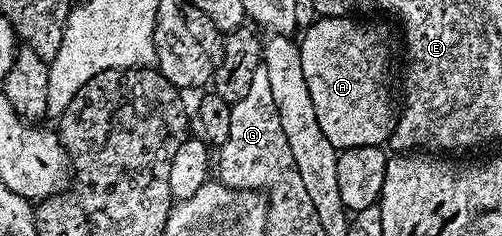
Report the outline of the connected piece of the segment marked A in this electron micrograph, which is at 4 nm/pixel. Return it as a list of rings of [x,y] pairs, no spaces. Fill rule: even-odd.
[[[350,16],[346,17],[324,17],[316,20],[314,23],[306,26],[307,33],[301,40],[299,45],[299,58],[301,59],[301,71],[305,77],[305,83],[309,89],[309,95],[313,101],[317,123],[321,127],[321,131],[325,135],[325,139],[329,139],[329,143],[334,145],[336,150],[356,149],[365,145],[382,146],[387,138],[391,136],[391,127],[393,124],[393,109],[391,113],[391,45],[387,42],[387,37],[375,25],[366,25],[363,21],[351,21]]]

